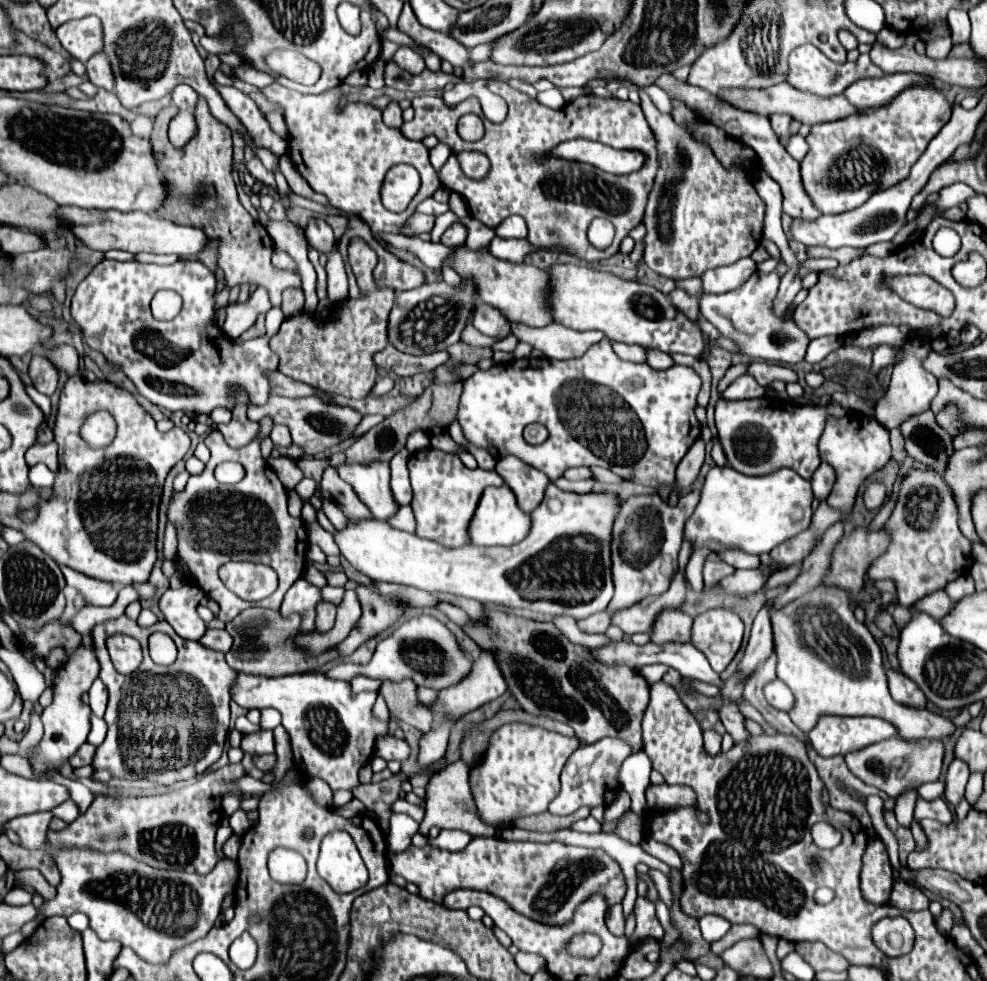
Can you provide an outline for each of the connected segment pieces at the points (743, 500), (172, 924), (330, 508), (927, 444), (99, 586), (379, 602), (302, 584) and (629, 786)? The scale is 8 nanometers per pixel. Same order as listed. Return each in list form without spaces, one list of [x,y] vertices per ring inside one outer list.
[[[715,466],[709,470],[701,500],[685,524],[685,536],[693,546],[709,546],[715,552],[721,548],[741,548],[749,554],[763,554],[809,528],[811,502],[811,482],[789,468],[765,476],[745,476],[729,466]]]
[[[49,811],[33,812],[9,820],[5,826],[17,832],[21,848],[51,854],[61,872],[57,896],[41,906],[41,914],[49,918],[83,912],[89,918],[89,928],[101,940],[117,940],[149,964],[167,964],[175,950],[207,936],[221,914],[223,896],[231,894],[237,884],[237,864],[229,858],[223,858],[213,872],[201,876],[179,870],[157,870],[125,856],[125,852],[105,854],[91,846],[53,848],[47,840],[48,824],[53,818]]]
[[[323,500],[323,512],[325,512],[325,516],[329,518],[329,522],[331,522],[335,528],[339,528],[339,530],[341,530],[341,528],[345,528],[347,518],[343,516],[343,512],[341,512],[333,502],[329,504],[329,502],[325,502],[325,500]]]
[[[931,410],[911,416],[899,426],[899,430],[905,440],[905,452],[913,460],[939,474],[947,470],[949,458],[955,452],[953,436],[939,428]]]
[[[59,566],[67,584],[73,586],[81,596],[85,596],[85,602],[93,606],[111,606],[117,600],[117,586],[111,582],[89,578],[77,570],[71,570],[67,566]]]
[[[357,586],[355,592],[361,600],[363,616],[361,616],[357,628],[351,630],[351,634],[341,644],[337,644],[335,650],[339,652],[339,658],[353,654],[361,642],[365,642],[367,638],[385,630],[401,614],[401,608],[399,608],[397,600],[393,600],[393,598],[379,596],[379,594],[375,594],[375,592],[371,592],[369,588],[363,588],[363,586]]]
[[[299,578],[285,594],[281,604],[281,616],[289,618],[291,614],[301,616],[301,634],[311,634],[315,630],[315,608],[321,602],[321,590],[309,584],[305,578]]]
[[[643,750],[627,756],[619,768],[619,786],[631,796],[631,810],[635,814],[643,814],[647,810],[645,804],[645,788],[649,786],[651,760]]]

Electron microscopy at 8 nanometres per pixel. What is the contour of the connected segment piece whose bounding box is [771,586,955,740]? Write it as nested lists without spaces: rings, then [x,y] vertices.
[[[815,588],[803,598],[791,602],[783,610],[775,612],[773,618],[773,630],[775,630],[775,652],[777,652],[777,678],[789,686],[789,690],[795,696],[795,704],[791,712],[791,720],[795,726],[799,726],[803,732],[809,732],[817,722],[819,716],[879,716],[899,730],[899,736],[905,740],[921,740],[921,738],[933,738],[943,740],[945,736],[955,732],[955,726],[925,708],[911,708],[905,704],[899,704],[891,698],[887,688],[887,678],[883,670],[883,654],[871,632],[865,628],[865,624],[857,622],[853,616],[853,608],[847,600],[847,594],[843,590],[833,588]]]

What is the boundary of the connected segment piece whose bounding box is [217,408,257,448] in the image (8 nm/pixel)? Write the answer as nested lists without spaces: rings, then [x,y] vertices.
[[[237,408],[237,410],[233,410],[233,420],[229,424],[217,424],[217,430],[221,430],[223,438],[235,448],[245,446],[249,440],[253,440],[257,436],[255,424],[249,428],[249,422],[245,418],[245,410],[247,408]]]

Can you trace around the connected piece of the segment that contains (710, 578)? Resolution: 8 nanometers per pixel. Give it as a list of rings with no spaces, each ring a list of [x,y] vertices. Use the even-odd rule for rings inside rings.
[[[705,562],[705,568],[703,568],[705,584],[715,584],[715,582],[731,576],[731,572],[735,572],[735,568],[725,562]]]

